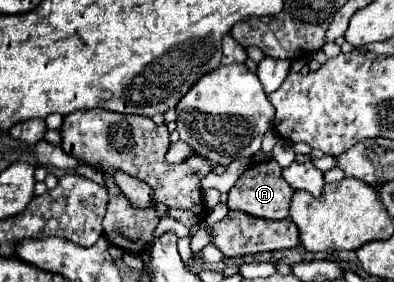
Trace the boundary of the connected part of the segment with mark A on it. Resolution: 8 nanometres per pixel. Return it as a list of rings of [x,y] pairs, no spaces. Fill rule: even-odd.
[[[265,161],[265,163],[257,163],[253,167],[249,167],[233,185],[233,189],[229,191],[229,209],[231,211],[243,211],[249,213],[253,217],[261,217],[261,219],[287,219],[289,217],[289,203],[293,197],[293,189],[289,187],[289,183],[283,179],[281,175],[281,167],[277,165],[277,161]]]

